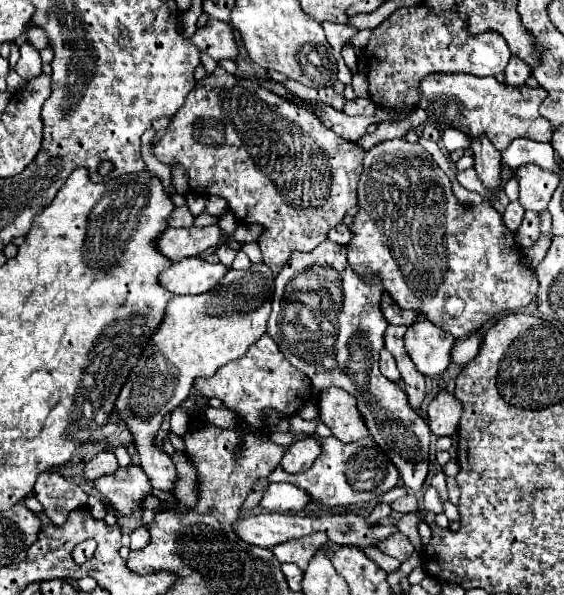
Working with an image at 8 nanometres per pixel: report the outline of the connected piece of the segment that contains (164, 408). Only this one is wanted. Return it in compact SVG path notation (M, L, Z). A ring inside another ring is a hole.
M261 263L245 271L229 269L213 291L169 299L161 325L151 335L113 405L113 413L133 435L133 445L141 459L139 465L153 489L173 491L173 479L177 477L171 457L155 445L163 417L187 399L197 377L215 375L219 367L245 355L249 345L265 333L271 295L273 273Z

